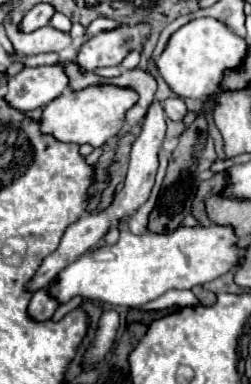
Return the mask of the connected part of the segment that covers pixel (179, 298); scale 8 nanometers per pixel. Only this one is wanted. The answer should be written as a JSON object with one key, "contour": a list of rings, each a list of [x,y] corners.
{"contour":[[[168,291],[164,293],[162,297],[150,301],[144,309],[170,309],[170,307],[192,307],[192,305],[198,305],[199,301],[196,299],[196,295],[192,291]]]}

